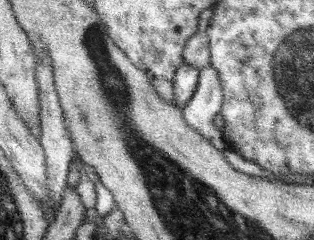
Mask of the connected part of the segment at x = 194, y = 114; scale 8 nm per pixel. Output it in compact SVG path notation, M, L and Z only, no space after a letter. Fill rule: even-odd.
M207 65L199 70L196 91L191 100L182 107L182 114L187 125L199 131L211 145L219 151L225 151L227 144L222 136L222 130L213 124L215 115L220 113L223 91L219 84L219 77L213 65Z

